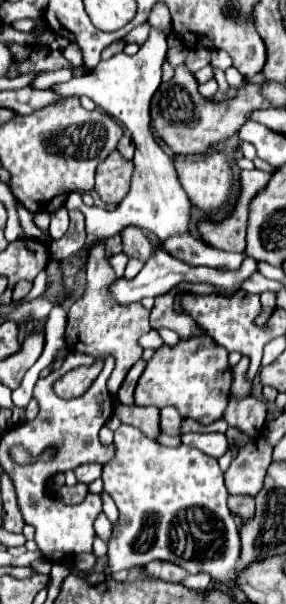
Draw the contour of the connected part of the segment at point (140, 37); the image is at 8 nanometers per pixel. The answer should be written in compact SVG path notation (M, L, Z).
M148 22L134 28L127 36L124 37L124 41L127 43L137 43L142 45L148 38L150 32L150 26Z

